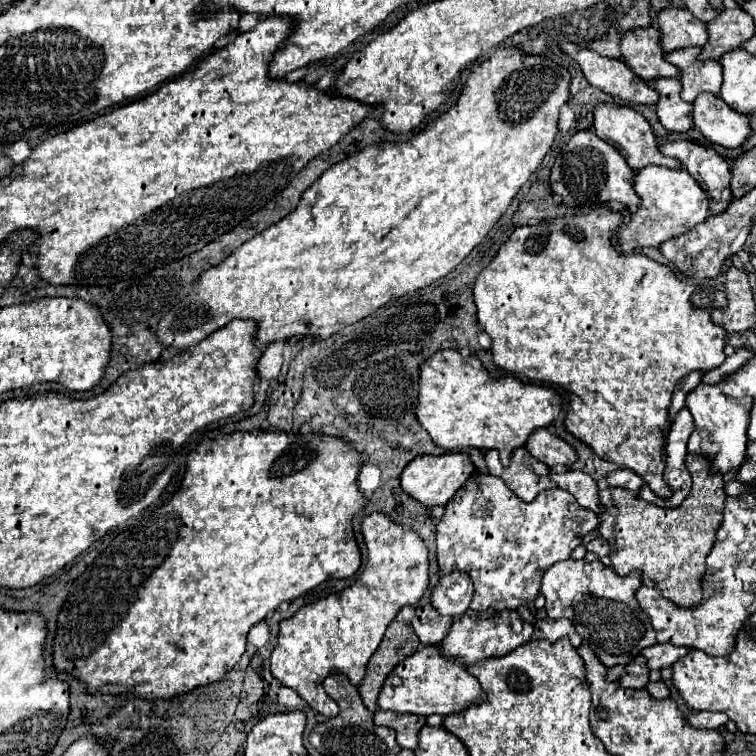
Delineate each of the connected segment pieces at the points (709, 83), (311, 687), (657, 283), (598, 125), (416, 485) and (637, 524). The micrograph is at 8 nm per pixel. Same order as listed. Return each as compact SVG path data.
M683 48L679 52L667 54L667 60L681 68L681 98L685 102L695 102L695 98L703 92L711 92L719 96L719 88L723 84L721 64L715 60L699 60L701 48Z
M381 512L369 514L361 528L369 556L363 574L353 586L307 604L291 618L281 620L279 642L271 654L271 674L327 718L335 718L339 708L325 694L323 680L331 672L341 672L349 676L351 684L359 684L387 626L403 606L417 606L429 586L427 546L417 532L405 530Z
M599 206L593 208L587 216L571 216L571 218L557 218L551 224L539 222L533 226L523 226L517 228L511 238L499 248L497 256L491 260L491 264L477 276L475 288L473 288L473 298L477 304L477 316L479 316L479 324L483 326L483 330L493 338L491 344L491 352L493 352L493 360L497 366L501 366L507 372L525 376L529 380L535 382L549 382L549 384L559 384L565 390L569 390L571 394L571 408L569 414L565 418L565 426L567 430L577 436L579 440L583 440L585 444L589 444L597 456L601 456L603 460L609 462L617 462L623 468L629 468L633 472L637 472L647 484L649 488L659 494L663 500L671 498L671 490L667 488L665 480L663 480L663 470L665 470L665 456L663 456L663 444L669 432L669 424L667 424L667 412L669 412L669 404L671 404L671 396L675 390L675 384L691 374L691 372L707 372L717 368L719 364L723 364L725 356L725 344L727 344L727 332L711 322L711 310L715 308L723 308L727 304L725 292L721 292L719 288L705 286L693 286L687 284L685 280L679 280L677 274L665 266L659 264L647 256L641 254L621 254L613 248L609 236L615 228L619 228L623 224L623 216L619 212L613 212L607 206Z
M599 104L595 108L593 116L595 116L593 130L597 132L597 136L601 140L617 146L617 150L625 156L627 164L633 170L645 168L649 164L659 164L659 166L665 166L665 168L681 168L675 158L667 158L667 156L663 156L659 152L659 142L657 142L657 138L653 134L651 124L639 112L635 112L633 108L627 108L627 106L617 106L615 108L615 104Z
M451 452L443 456L417 456L405 466L401 474L401 488L427 508L447 506L447 500L451 500L451 496L455 496L455 492L467 482L467 476L471 476L471 472L475 472L475 466L465 452Z
M687 454L687 468L693 476L693 488L679 508L659 508L625 488L605 488L599 492L607 512L601 514L599 532L609 542L611 566L619 576L641 570L643 584L661 590L665 598L683 608L695 608L703 602L705 558L715 544L715 532L723 522L725 482L721 474L709 474L703 456Z

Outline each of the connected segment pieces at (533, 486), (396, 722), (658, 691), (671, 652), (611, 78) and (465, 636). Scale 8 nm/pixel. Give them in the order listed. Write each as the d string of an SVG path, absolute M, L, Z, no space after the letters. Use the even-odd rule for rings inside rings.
M517 448L511 456L511 464L505 468L499 460L499 452L487 452L485 454L487 468L493 476L499 476L507 488L517 494L523 502L535 500L535 496L543 490L551 490L555 484L551 484L551 472L549 468L535 460L527 448Z
M377 710L375 712L375 724L393 728L397 732L397 742L403 748L415 750L419 746L419 730L427 724L427 718L415 716L415 714L399 714L399 712Z
M651 682L651 684L647 684L645 686L647 688L647 692L653 696L653 698L657 698L657 700L663 700L663 698L667 698L669 696L669 688L665 686L665 682Z
M653 644L641 654L647 658L647 666L651 670L661 670L667 666L673 666L679 658L683 658L689 652L689 648L673 646L673 644Z
M561 42L561 48L565 54L569 54L573 60L579 62L587 82L591 86L597 86L601 88L605 94L613 96L613 98L619 98L627 104L647 104L647 106L653 106L655 100L659 100L659 94L655 92L655 88L651 88L643 78L639 78L635 72L631 72L631 68L623 62L623 60L611 60L611 58L605 58L597 52L591 52L587 48L579 48L571 42Z
M495 612L491 618L479 618L479 616L463 616L461 620L455 620L451 626L451 632L447 638L439 644L441 652L447 654L447 658L457 658L463 664L477 664L487 658L501 658L515 648L527 644L533 638L533 624L523 620L521 632L517 634L517 612Z

